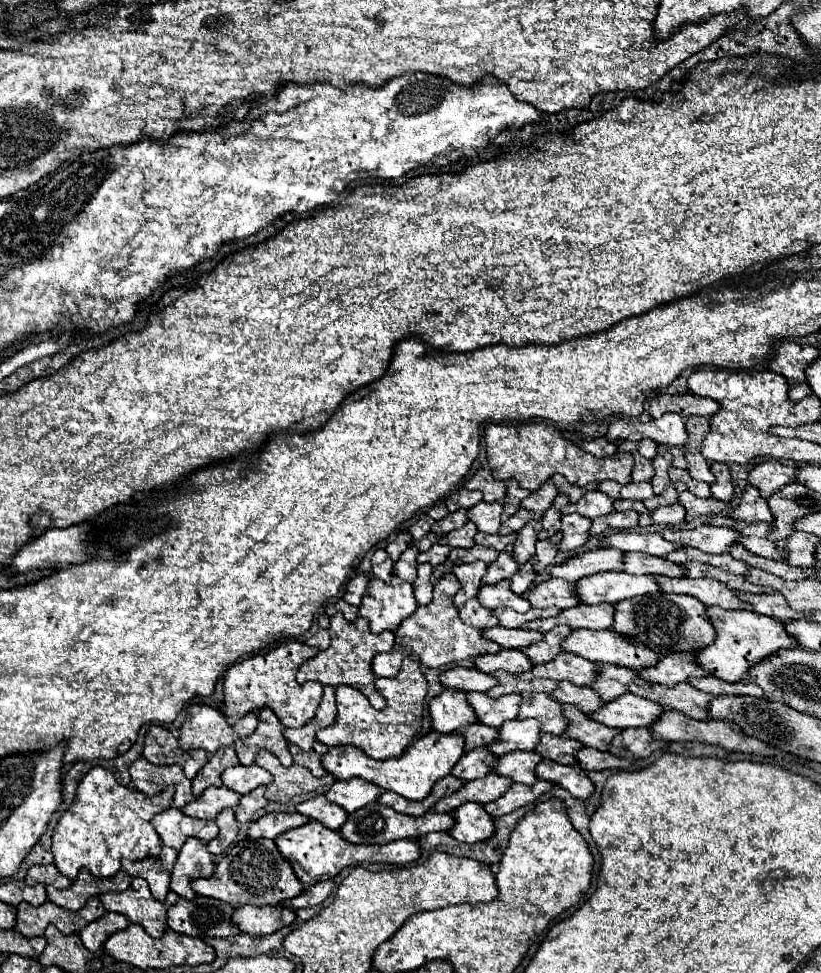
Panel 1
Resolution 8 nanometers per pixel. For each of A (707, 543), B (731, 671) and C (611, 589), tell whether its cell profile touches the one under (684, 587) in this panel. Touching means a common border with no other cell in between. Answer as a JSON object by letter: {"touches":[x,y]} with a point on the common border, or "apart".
{"A":"apart","B":{"touches":[729,609]},"C":{"touches":[657,585]}}

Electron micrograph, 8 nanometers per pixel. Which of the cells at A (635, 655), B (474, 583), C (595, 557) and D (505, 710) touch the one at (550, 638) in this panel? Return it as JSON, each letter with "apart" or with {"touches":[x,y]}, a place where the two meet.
{"A":{"touches":[563,640]},"B":"apart","C":"apart","D":"apart"}

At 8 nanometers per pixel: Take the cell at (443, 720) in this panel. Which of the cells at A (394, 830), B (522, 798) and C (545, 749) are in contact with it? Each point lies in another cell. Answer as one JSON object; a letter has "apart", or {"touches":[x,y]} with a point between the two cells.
{"A":"apart","B":"apart","C":"apart"}

